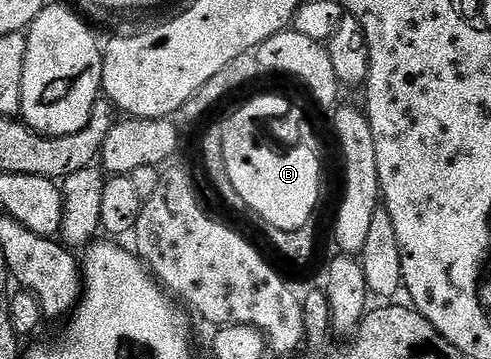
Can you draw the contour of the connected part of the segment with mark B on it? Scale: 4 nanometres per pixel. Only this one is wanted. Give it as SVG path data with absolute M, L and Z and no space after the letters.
M262 94L259 98L254 98L251 102L246 102L226 123L220 126L222 132L222 147L224 148L224 168L228 168L228 180L232 180L232 188L236 188L236 192L240 192L240 200L244 200L246 210L249 213L259 214L264 221L267 222L267 227L275 230L299 230L304 228L304 224L308 224L314 217L314 209L318 206L318 193L322 190L322 172L324 172L324 162L314 162L314 154L310 154L310 150L294 150L294 154L278 154L278 150L270 150L270 146L266 146L266 142L262 142L262 137L256 133L258 131L257 122L262 118L270 118L270 114L278 114L284 108L287 99L278 94Z

